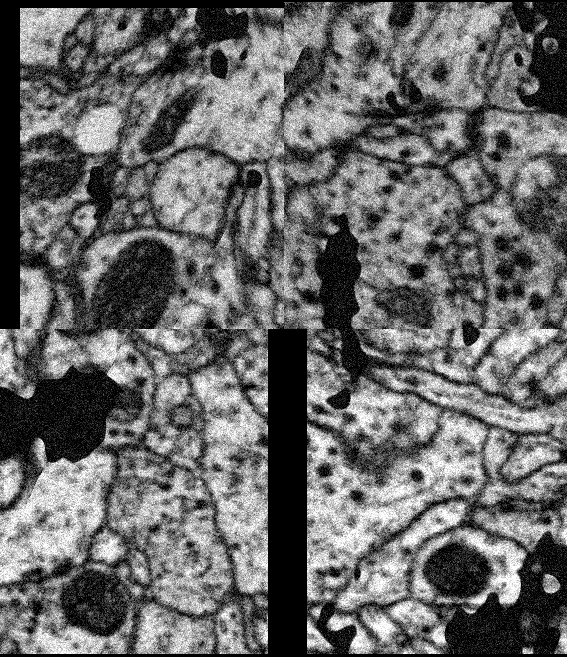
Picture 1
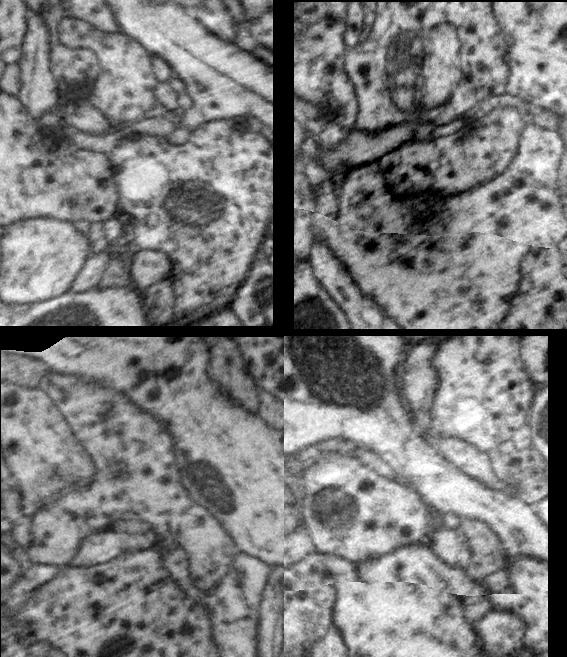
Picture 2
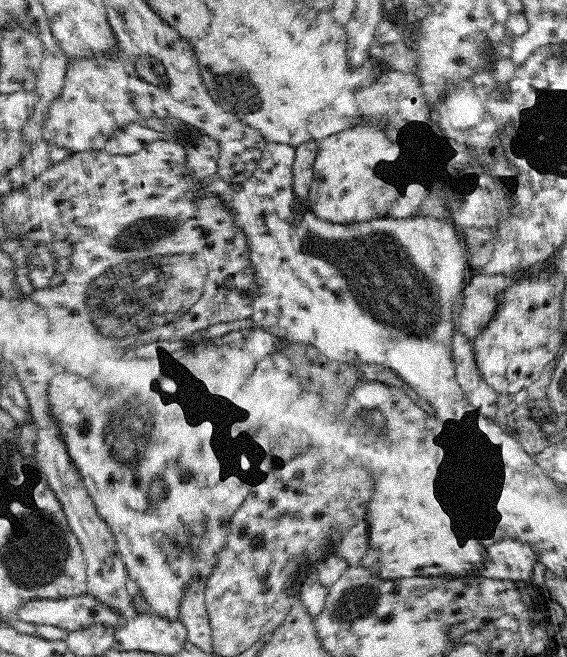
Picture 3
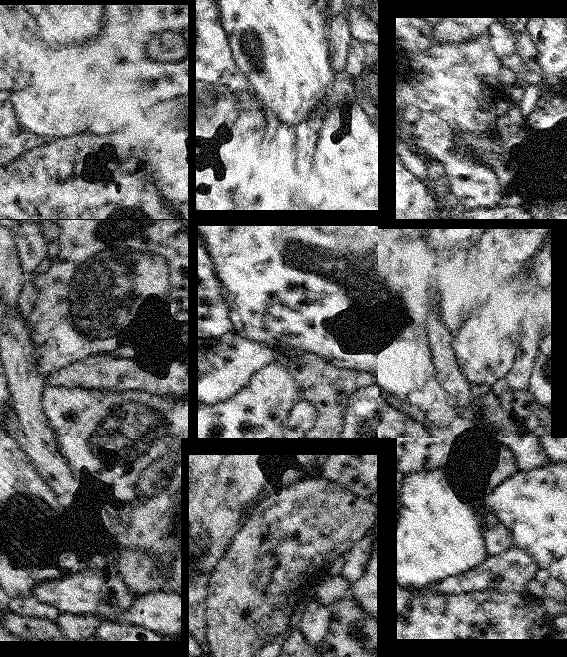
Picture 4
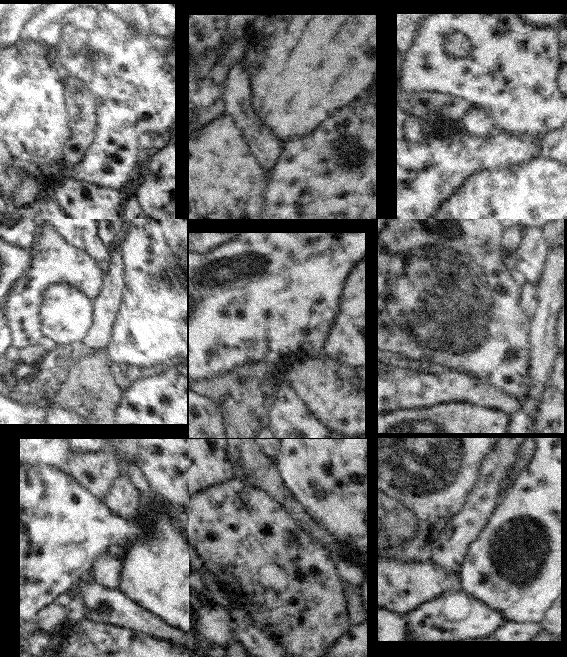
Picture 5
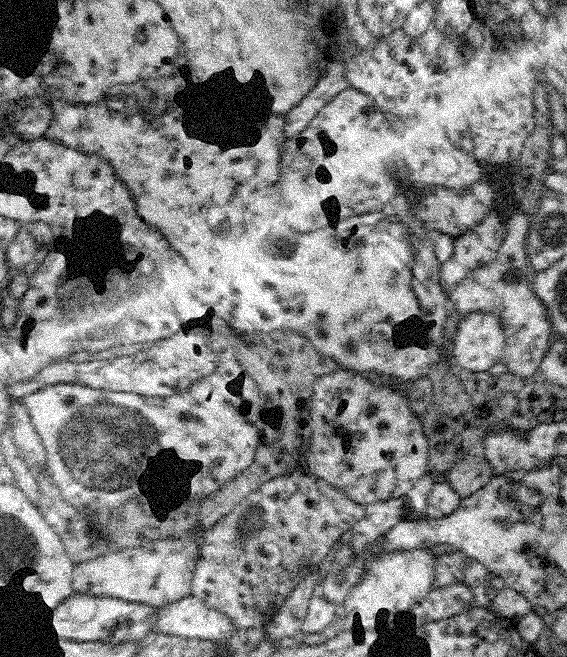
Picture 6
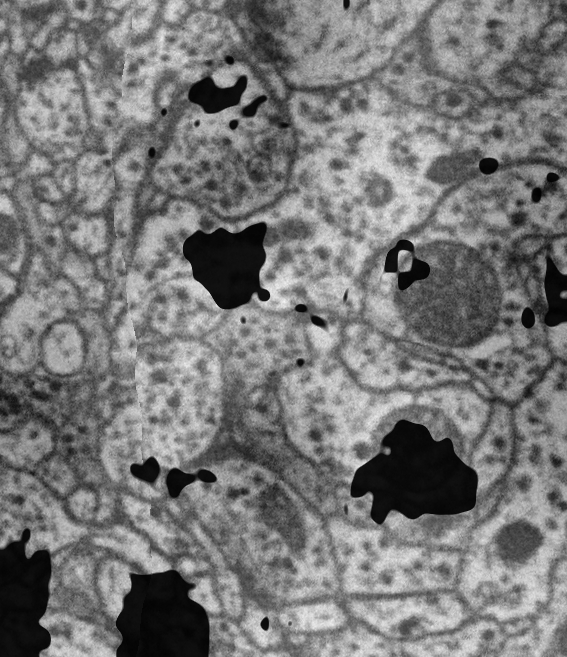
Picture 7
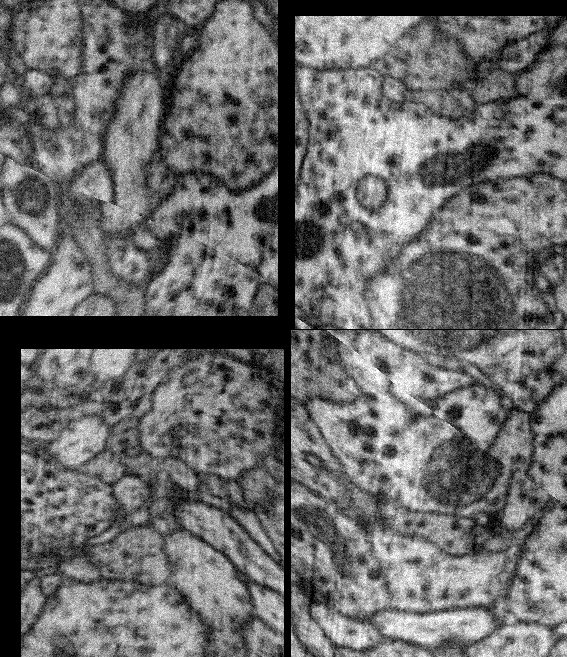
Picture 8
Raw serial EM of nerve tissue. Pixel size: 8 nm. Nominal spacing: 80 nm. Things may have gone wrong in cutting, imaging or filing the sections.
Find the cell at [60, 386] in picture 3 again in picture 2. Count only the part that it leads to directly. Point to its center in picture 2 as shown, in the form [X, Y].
[448, 268]

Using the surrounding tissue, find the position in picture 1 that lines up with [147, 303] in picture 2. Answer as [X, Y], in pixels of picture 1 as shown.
[74, 252]

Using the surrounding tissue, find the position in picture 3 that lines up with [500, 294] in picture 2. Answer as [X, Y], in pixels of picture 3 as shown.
[214, 553]

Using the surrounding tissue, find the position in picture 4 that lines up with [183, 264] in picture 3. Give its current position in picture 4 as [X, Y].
[152, 266]

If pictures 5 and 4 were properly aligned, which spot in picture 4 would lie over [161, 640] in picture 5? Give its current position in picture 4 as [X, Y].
[428, 604]

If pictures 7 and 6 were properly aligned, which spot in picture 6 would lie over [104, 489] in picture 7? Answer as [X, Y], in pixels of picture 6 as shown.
[423, 488]

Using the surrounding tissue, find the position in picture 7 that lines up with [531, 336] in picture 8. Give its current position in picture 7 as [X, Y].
[519, 336]

